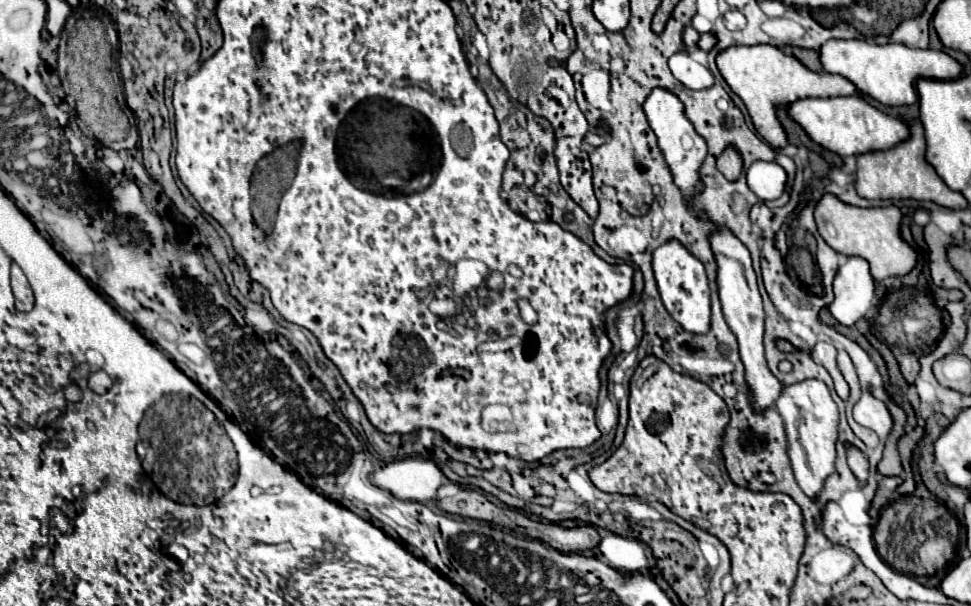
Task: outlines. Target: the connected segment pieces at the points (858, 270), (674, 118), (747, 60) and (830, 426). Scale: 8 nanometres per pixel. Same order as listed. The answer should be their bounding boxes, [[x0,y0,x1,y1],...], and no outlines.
[[830,257,874,327],[644,89,706,203],[716,45,856,149],[776,379,838,499]]

